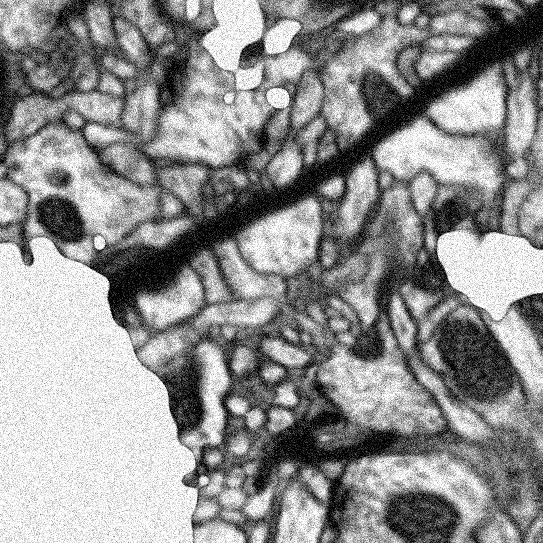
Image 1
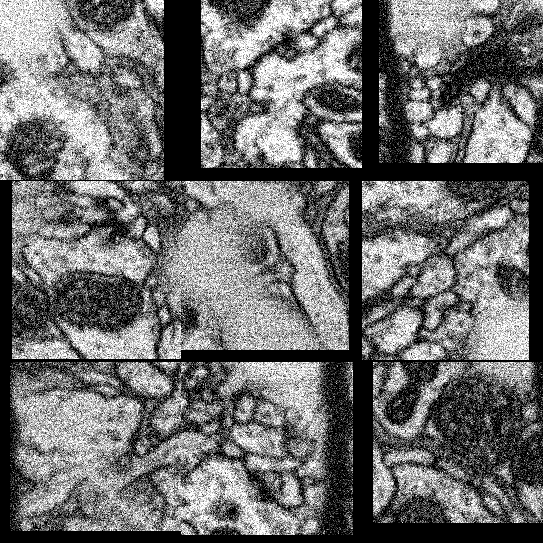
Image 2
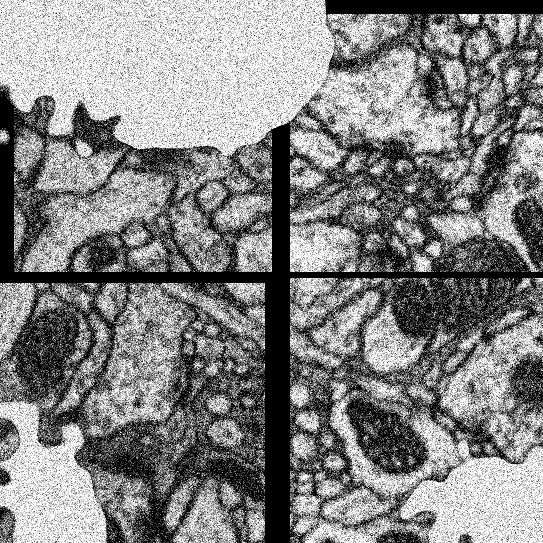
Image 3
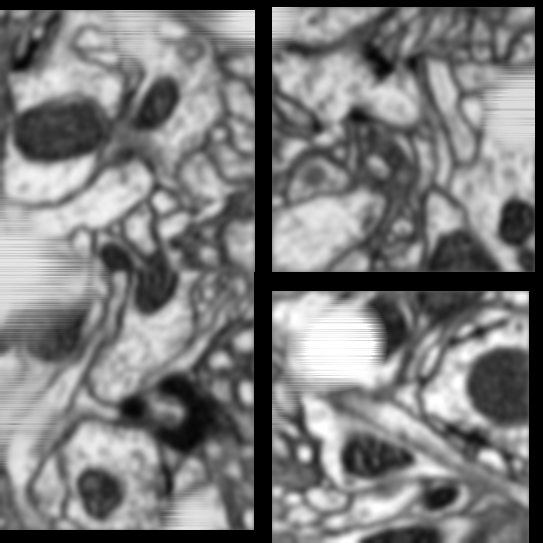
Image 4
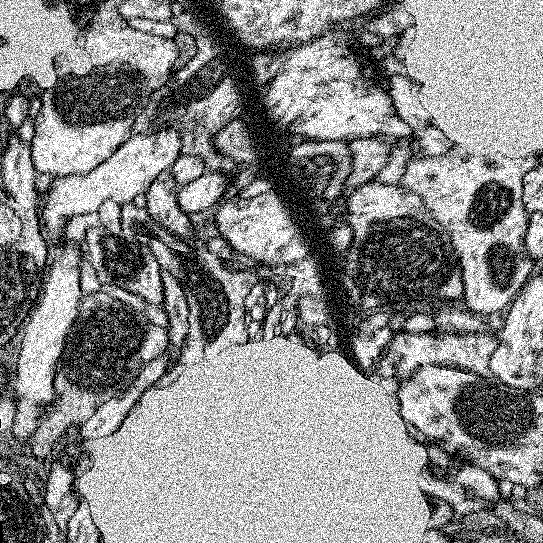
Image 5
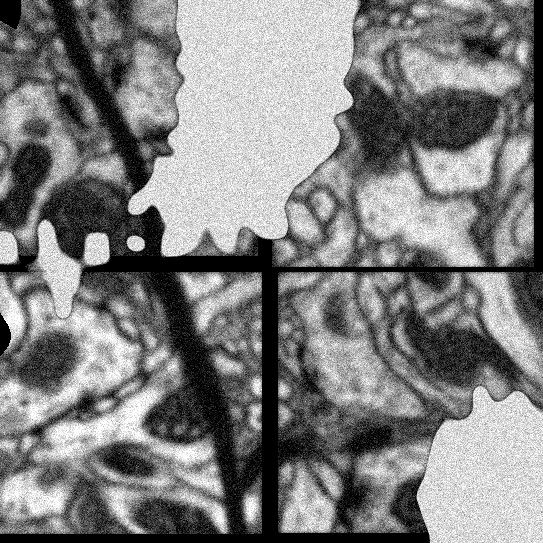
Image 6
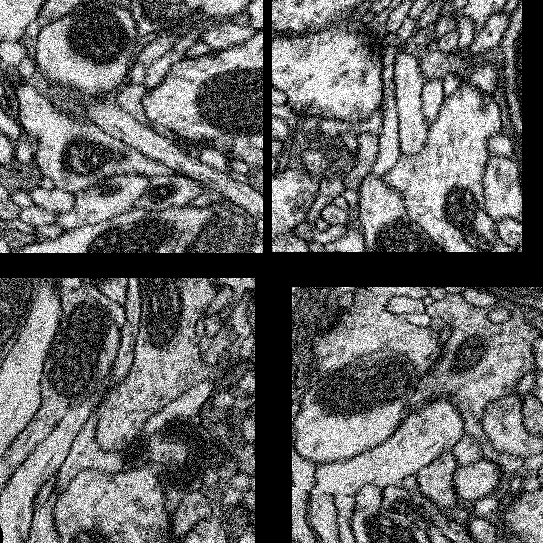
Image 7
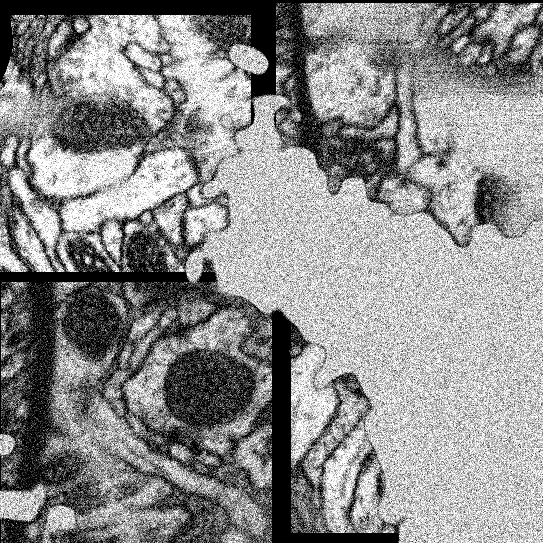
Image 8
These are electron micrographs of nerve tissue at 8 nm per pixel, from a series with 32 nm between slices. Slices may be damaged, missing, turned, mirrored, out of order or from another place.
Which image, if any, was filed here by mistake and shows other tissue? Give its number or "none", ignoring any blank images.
none

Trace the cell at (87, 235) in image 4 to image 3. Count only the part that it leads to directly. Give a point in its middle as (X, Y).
(136, 236)

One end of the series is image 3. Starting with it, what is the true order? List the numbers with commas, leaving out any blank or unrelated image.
3, 6, 2, 1, 5, 4, 7, 8

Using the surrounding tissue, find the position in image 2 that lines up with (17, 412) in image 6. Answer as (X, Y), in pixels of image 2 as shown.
(225, 49)

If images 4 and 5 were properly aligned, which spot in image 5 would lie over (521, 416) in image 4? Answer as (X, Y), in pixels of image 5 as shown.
(509, 442)

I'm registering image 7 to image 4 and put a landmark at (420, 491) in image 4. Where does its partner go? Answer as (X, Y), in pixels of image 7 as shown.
(139, 187)

